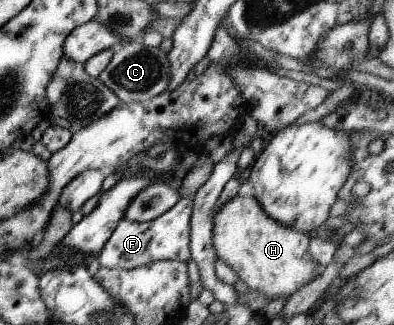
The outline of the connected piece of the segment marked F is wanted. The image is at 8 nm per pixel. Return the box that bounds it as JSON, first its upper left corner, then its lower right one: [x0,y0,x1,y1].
[97,198,193,271]

